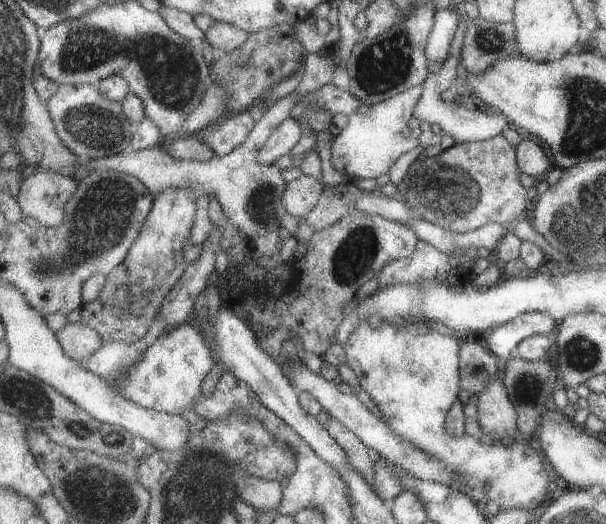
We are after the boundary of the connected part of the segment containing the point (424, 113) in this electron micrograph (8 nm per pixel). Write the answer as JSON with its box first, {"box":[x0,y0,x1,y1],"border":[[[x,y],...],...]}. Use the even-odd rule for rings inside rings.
{"box":[413,43,510,143],"border":[[[455,43],[455,45],[457,47],[453,49],[453,53],[451,53],[453,57],[449,59],[449,63],[445,63],[438,72],[431,72],[422,83],[424,92],[414,107],[413,117],[430,125],[437,123],[442,128],[443,133],[451,135],[456,143],[488,140],[503,133],[503,129],[507,127],[510,119],[505,114],[494,112],[494,110],[482,106],[475,109],[465,109],[463,105],[454,105],[452,102],[446,102],[443,96],[441,97],[441,93],[450,85],[453,85],[455,75],[457,75],[457,65],[459,65],[459,60],[462,59],[462,53],[459,53],[459,43]]]}

